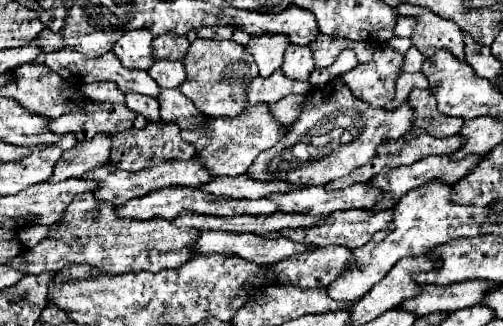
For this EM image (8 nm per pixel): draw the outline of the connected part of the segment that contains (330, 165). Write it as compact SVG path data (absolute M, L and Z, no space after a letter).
M332 78L312 92L308 106L304 106L296 126L292 126L292 134L284 134L272 150L260 154L250 166L248 176L256 180L280 178L294 184L324 186L370 162L376 146L408 134L408 130L412 130L412 116L414 110L408 102L402 102L394 110L372 108L368 102L350 94L348 86L344 86L340 78Z

